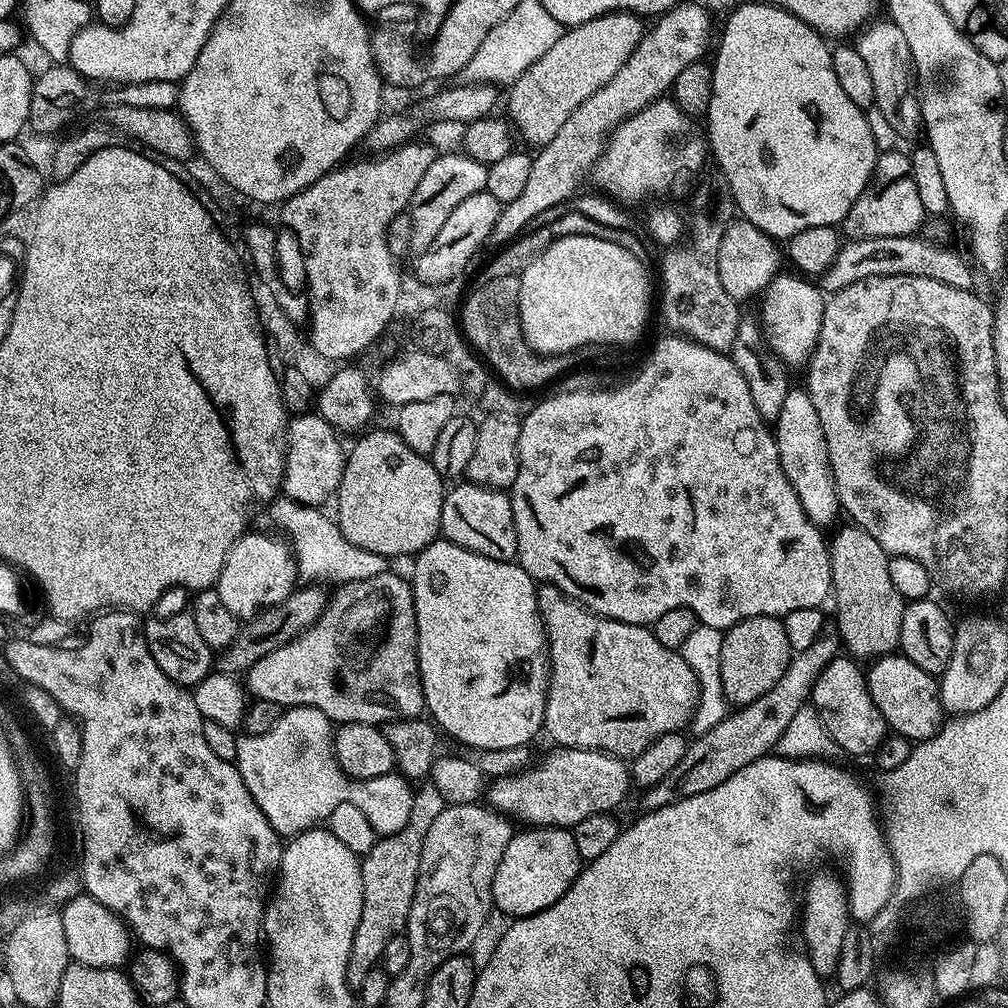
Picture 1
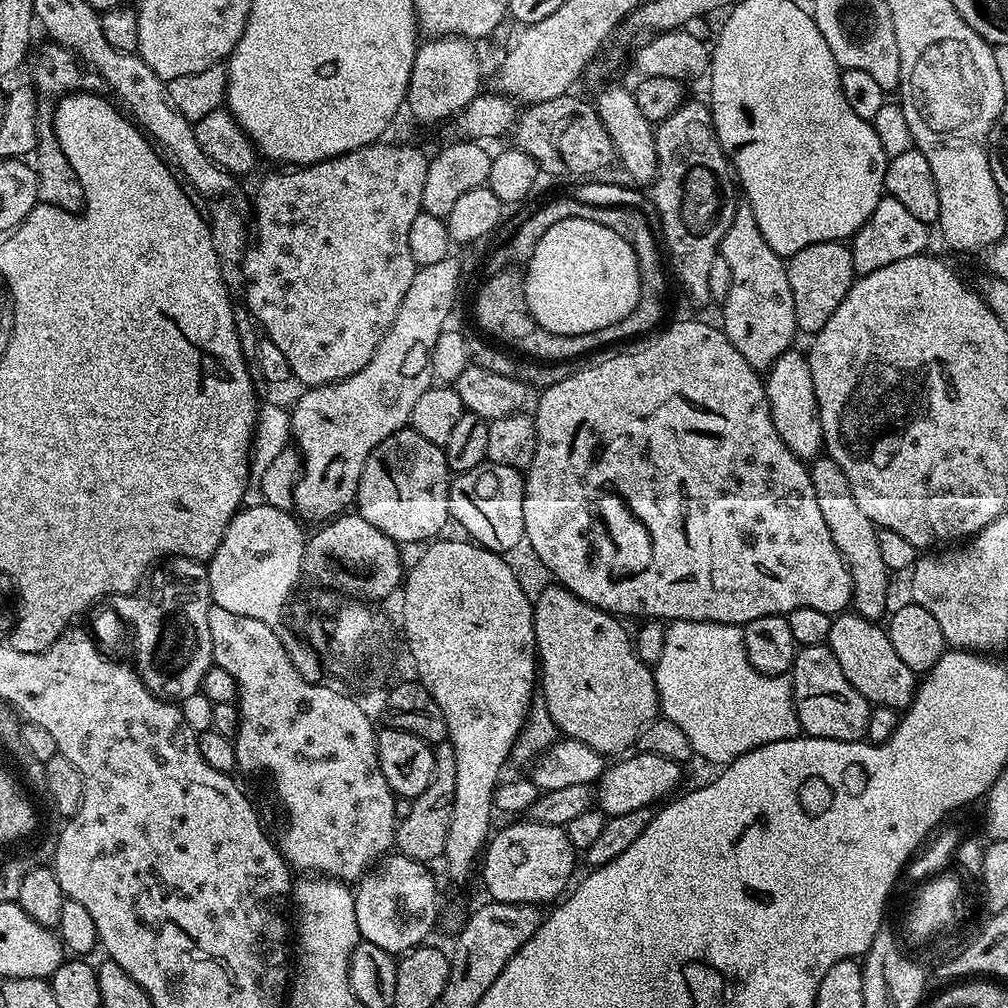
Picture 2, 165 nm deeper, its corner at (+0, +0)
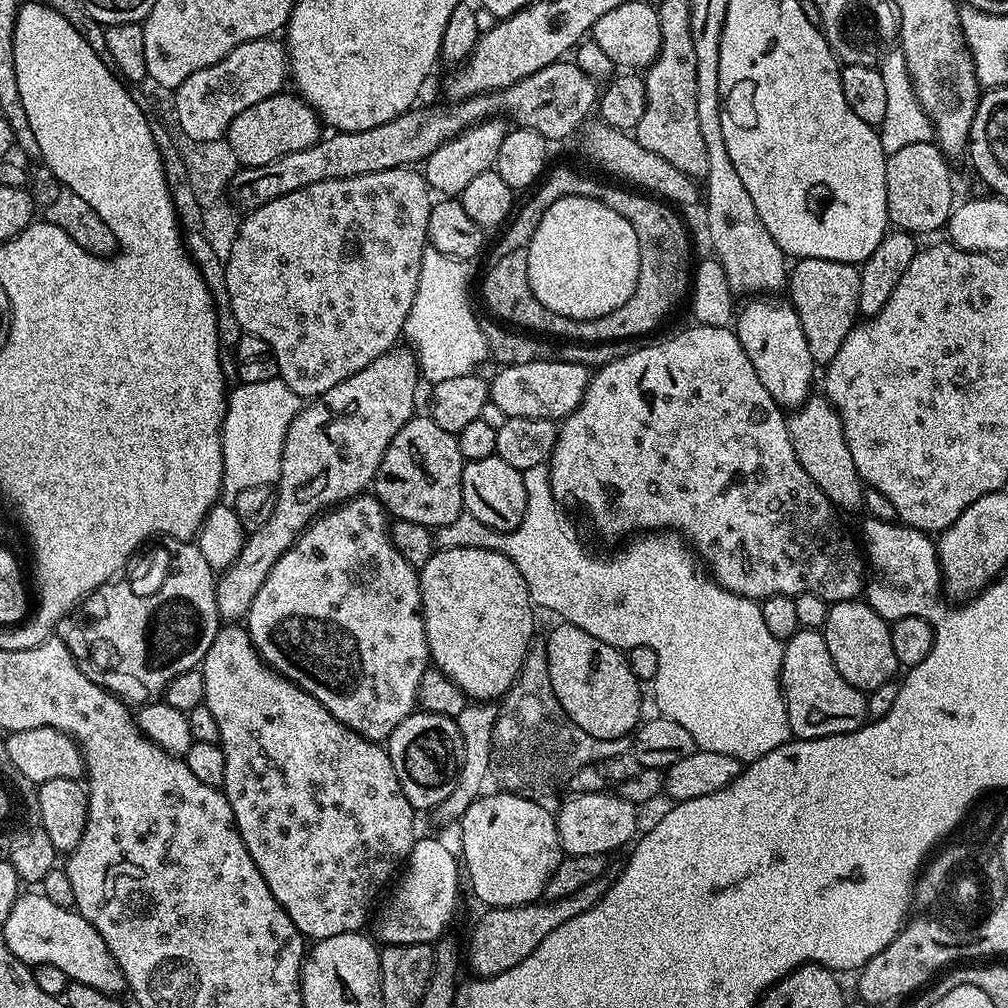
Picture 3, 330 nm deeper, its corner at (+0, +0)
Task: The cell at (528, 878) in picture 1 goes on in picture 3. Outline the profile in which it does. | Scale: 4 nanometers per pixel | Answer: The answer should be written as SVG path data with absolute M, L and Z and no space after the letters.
M496 790L493 796L488 795L481 795L480 799L475 800L458 821L458 852L462 857L467 883L468 880L472 883L473 894L489 909L518 907L520 904L539 901L544 896L546 882L550 882L550 874L558 870L561 860L565 857L558 838L556 817L551 811L544 809L543 803L515 796L512 792Z

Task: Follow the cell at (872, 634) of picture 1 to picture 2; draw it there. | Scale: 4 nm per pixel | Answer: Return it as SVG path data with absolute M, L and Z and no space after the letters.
M827 454L821 455L811 461L808 473L810 482L814 482L814 495L818 497L818 507L821 508L822 518L826 521L826 530L830 530L830 538L834 538L850 570L851 607L856 615L879 621L889 611L888 579L890 579L890 573L878 551L878 538L876 537L878 529L870 522L870 518L866 518L866 514L862 514L862 510L858 510L858 501L854 499L850 482L846 482L846 474L842 474L838 462L831 460Z

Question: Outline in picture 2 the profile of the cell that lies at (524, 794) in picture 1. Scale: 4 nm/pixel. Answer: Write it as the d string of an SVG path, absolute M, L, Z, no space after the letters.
M637 751L635 755L617 759L620 760L617 764L609 763L595 785L594 800L605 817L630 814L630 810L659 805L665 798L671 797L675 793L672 791L680 784L681 765L670 758L658 758L658 754Z

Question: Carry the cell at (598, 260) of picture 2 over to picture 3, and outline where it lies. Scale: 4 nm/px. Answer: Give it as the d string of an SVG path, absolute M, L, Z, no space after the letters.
M558 198L558 202L542 214L542 222L538 222L538 230L534 230L534 238L530 238L526 251L530 290L534 290L534 298L538 298L542 306L554 310L554 314L575 320L597 320L610 314L610 310L621 308L636 289L640 269L638 234L634 234L634 226L630 226L622 214L594 198Z

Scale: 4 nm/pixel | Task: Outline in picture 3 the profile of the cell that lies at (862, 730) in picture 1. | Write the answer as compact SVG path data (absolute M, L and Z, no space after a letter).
M801 628L784 644L780 688L784 692L792 736L801 740L857 732L869 719L865 693L850 686L850 682L838 674L838 666L834 666L834 658L830 658L830 650L826 650L823 631L815 628Z

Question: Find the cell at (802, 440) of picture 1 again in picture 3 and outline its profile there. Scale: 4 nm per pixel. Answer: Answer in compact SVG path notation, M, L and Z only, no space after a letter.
M780 298L749 299L744 313L735 317L734 331L738 342L742 342L742 350L746 350L746 358L750 358L750 366L758 370L766 394L770 394L781 409L795 410L813 391L812 375L818 372L818 365L810 356L798 314L791 303L783 300L783 304L776 299Z

